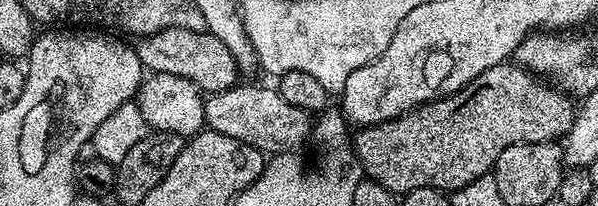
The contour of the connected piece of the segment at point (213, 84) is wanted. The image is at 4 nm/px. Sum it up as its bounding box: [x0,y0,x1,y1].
[135,27,240,95]

